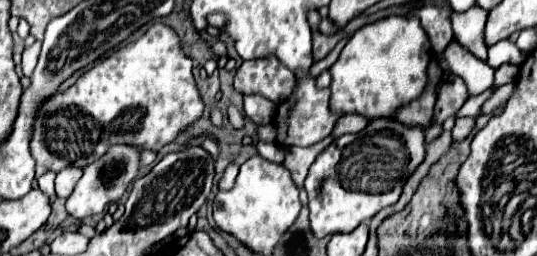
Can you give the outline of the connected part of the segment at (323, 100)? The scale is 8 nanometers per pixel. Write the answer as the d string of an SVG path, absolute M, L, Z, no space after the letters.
M306 71L296 73L296 77L298 77L298 89L292 93L292 97L288 101L278 105L278 111L276 111L276 113L280 113L276 119L276 129L278 129L276 141L280 145L286 145L286 147L292 147L292 145L308 147L308 145L314 145L314 143L322 141L324 137L328 137L340 115L332 113L328 107L330 91L316 89L314 79L308 77Z

